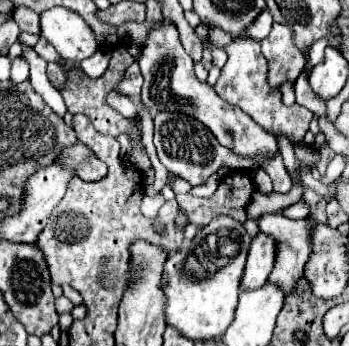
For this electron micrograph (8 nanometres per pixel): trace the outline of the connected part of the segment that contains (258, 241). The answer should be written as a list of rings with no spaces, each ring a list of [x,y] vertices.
[[[260,232],[250,244],[240,288],[256,290],[256,288],[264,286],[264,282],[268,280],[268,274],[274,266],[274,258],[276,258],[276,246],[272,246],[272,238],[268,238],[266,234]]]

